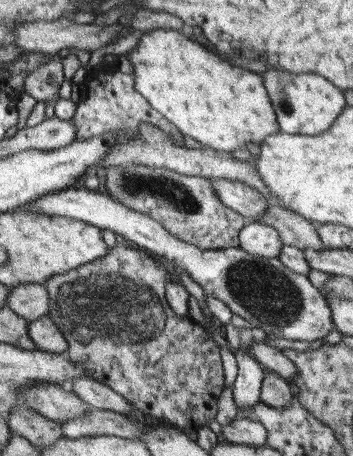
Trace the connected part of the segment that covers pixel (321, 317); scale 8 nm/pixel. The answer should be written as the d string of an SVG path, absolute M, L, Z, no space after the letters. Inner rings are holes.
M68 187L64 191L48 193L38 197L36 201L26 203L22 211L38 211L38 215L42 217L64 217L72 221L82 221L96 229L108 229L114 235L122 235L126 241L132 241L136 247L144 249L148 255L156 259L166 259L168 263L172 261L174 265L178 265L178 269L182 269L188 275L188 279L200 285L204 295L210 295L222 301L224 305L230 307L234 315L242 317L252 327L264 329L266 335L272 333L276 339L310 343L316 339L324 339L328 331L334 329L330 319L330 307L324 295L320 295L320 291L310 285L308 277L292 273L278 259L252 257L242 249L202 251L194 245L188 245L176 239L150 217L120 205L110 195Z

